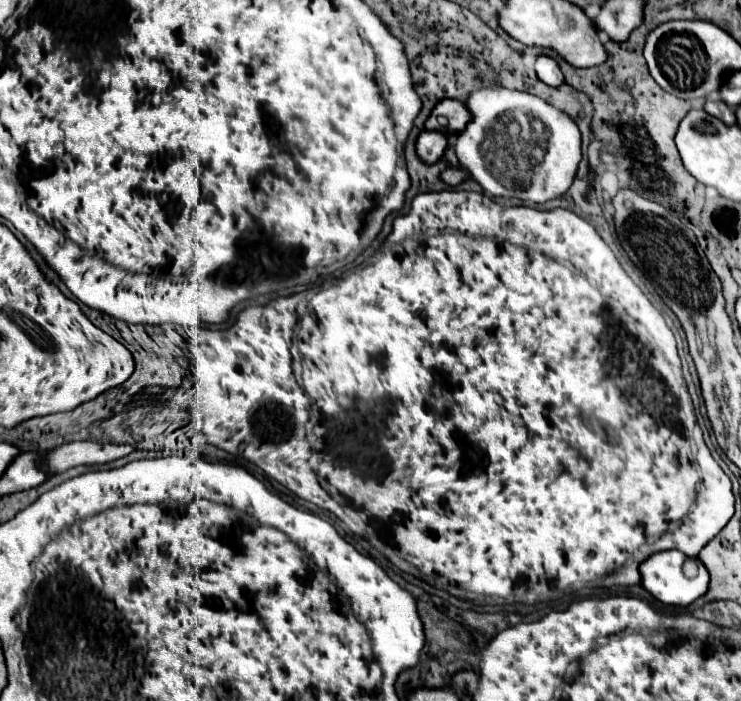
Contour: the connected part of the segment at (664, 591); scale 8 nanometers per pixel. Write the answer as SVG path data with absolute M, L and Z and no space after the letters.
M660 551L660 553L654 553L652 557L648 557L640 565L640 575L642 575L644 589L650 595L654 595L658 601L662 601L664 605L688 607L690 603L694 603L698 597L702 597L708 591L708 571L704 569L702 563L698 563L698 575L694 579L688 579L682 573L684 561L686 561L686 555L680 553L680 551Z

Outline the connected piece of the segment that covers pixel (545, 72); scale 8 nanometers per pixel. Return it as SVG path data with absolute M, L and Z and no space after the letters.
M538 55L536 73L538 73L540 81L544 81L546 85L560 87L564 83L564 77L562 77L562 71L560 71L558 63L552 57L548 57L548 55Z

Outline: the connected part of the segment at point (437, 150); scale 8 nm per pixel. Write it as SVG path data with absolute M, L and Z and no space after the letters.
M422 131L418 141L416 141L416 153L418 157L432 165L436 163L442 155L444 155L444 149L448 145L448 139L444 133L434 133L434 131Z

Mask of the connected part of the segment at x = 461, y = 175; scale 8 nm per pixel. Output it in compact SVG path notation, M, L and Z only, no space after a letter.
M448 167L446 171L442 171L442 175L440 175L440 179L446 183L446 185L458 185L460 181L464 181L468 177L468 173L466 171L462 171L462 169L452 169L452 167Z

